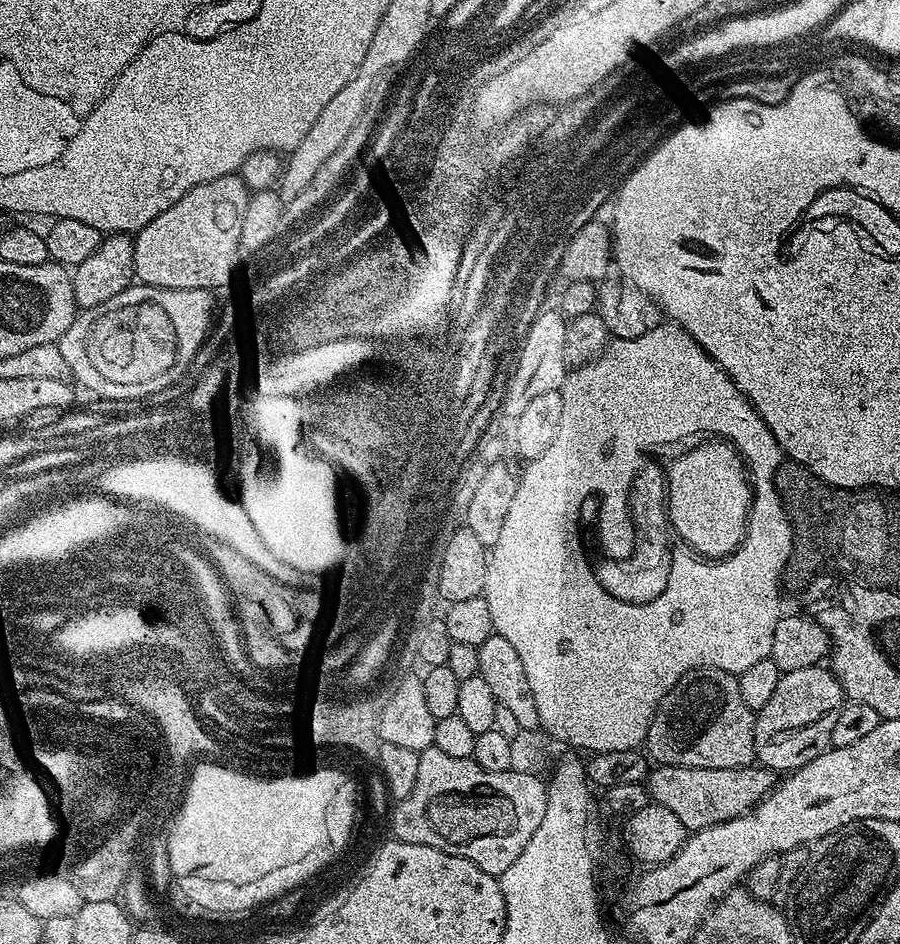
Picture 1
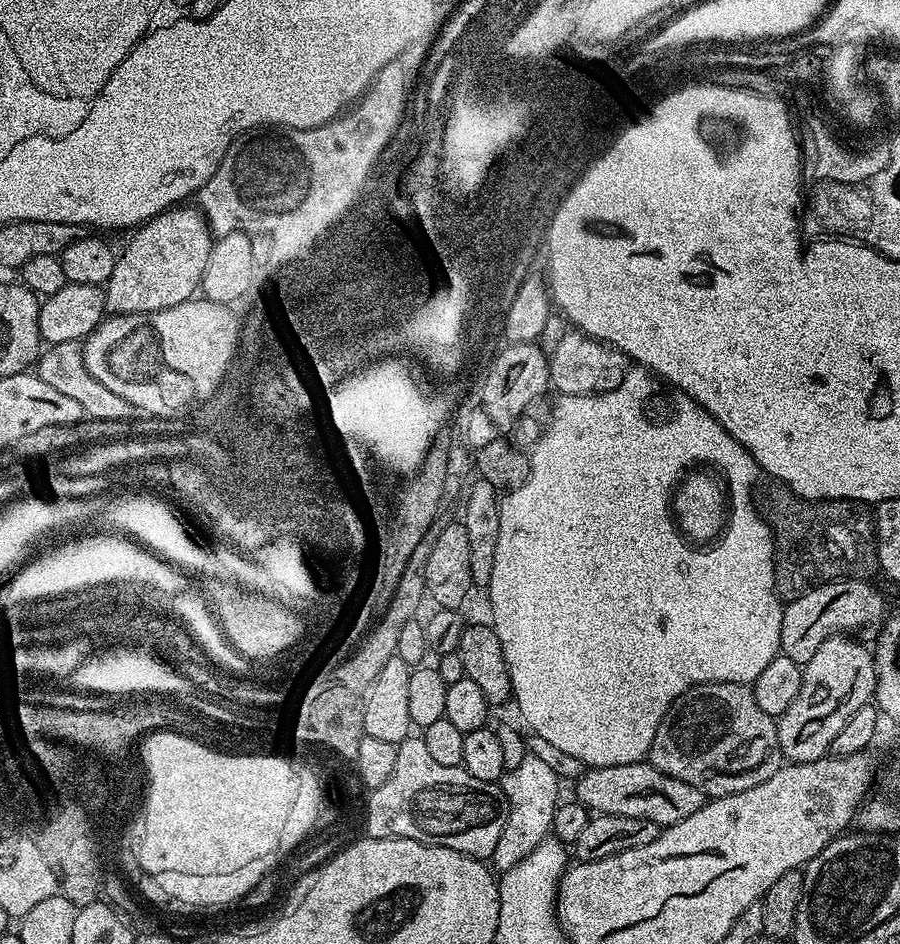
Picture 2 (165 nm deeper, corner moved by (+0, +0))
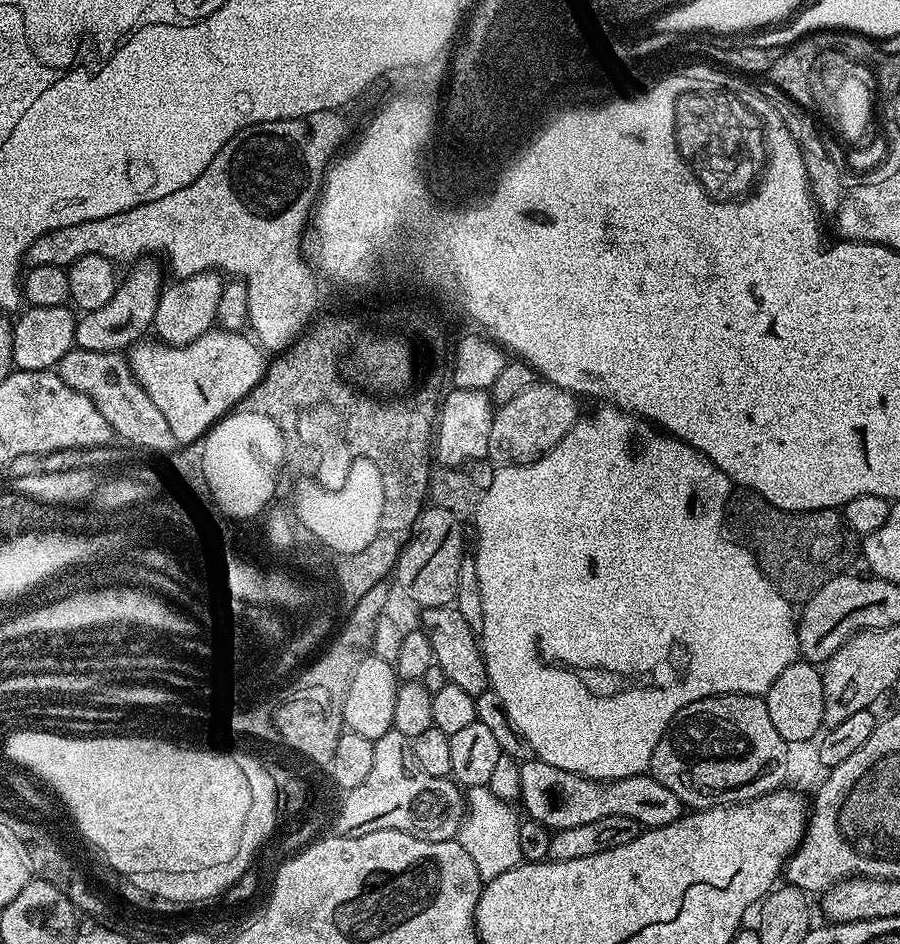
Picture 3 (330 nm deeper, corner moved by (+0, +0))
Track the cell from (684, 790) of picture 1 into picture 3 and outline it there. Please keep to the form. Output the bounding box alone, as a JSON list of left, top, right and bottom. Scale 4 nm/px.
[519,758,682,830]

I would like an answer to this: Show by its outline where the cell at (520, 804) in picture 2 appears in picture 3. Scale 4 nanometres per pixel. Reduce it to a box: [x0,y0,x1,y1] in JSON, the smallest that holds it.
[458,786,522,882]

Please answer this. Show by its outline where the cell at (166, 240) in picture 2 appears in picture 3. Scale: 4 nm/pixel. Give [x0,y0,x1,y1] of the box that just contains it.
[75,258,162,352]

